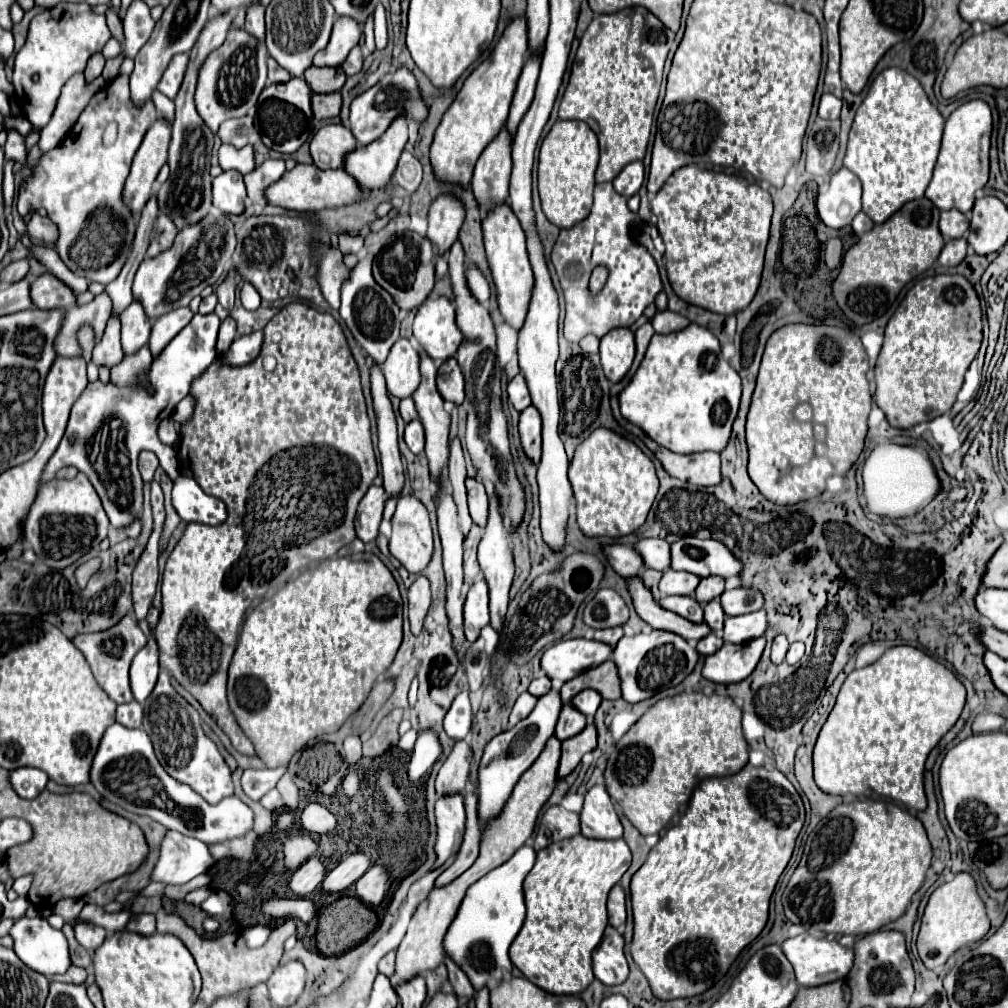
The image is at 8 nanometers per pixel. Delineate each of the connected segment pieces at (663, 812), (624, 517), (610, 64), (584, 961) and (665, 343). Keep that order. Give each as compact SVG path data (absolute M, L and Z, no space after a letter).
M678 693L660 699L630 727L630 731L616 743L614 755L608 757L604 771L608 795L622 807L624 815L642 835L660 833L678 811L678 805L690 799L694 787L702 779L734 775L748 761L748 745L742 735L740 719L740 709L726 695L710 697L704 693Z
M606 427L594 429L576 447L568 477L576 497L578 525L588 537L634 533L646 521L660 485L652 459L636 443Z
M644 7L596 15L580 39L570 81L560 103L560 120L584 121L600 141L596 181L612 181L624 165L644 159L658 101L662 69L674 33Z
M574 835L538 851L534 869L524 881L526 919L510 945L512 963L528 981L554 995L578 995L592 981L590 953L608 923L606 897L632 861L624 839L598 841Z
M690 323L682 331L654 335L632 381L620 393L620 411L660 447L674 453L720 453L730 437L740 403L740 375L720 353L718 339Z

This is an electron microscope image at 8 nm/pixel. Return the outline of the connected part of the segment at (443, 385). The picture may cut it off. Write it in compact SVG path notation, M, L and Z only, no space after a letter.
M448 359L442 363L442 367L438 369L436 385L438 385L438 391L444 401L450 401L456 405L460 405L464 401L464 375L462 375L456 359Z

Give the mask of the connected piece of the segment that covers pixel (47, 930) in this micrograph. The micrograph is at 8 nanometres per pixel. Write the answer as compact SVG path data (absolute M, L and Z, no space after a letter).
M22 917L10 929L16 955L38 973L50 977L54 973L66 973L70 967L68 941L64 933L52 929L42 917Z

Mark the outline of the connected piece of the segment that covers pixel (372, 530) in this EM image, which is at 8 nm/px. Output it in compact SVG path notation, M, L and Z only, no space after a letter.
M372 485L358 505L356 533L358 533L358 539L362 539L364 543L376 541L376 537L378 537L378 527L380 527L380 521L382 521L384 501L386 501L384 487Z

